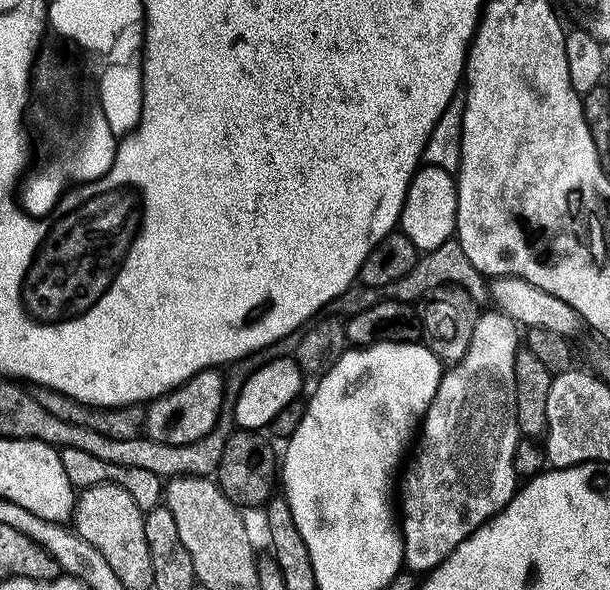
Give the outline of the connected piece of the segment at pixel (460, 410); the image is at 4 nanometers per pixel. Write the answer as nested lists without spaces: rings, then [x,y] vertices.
[[[496,309],[478,314],[471,341],[458,363],[442,374],[439,389],[419,427],[421,448],[404,468],[405,480],[399,483],[399,503],[405,506],[403,538],[404,566],[413,573],[428,573],[438,567],[475,529],[493,518],[511,502],[519,487],[513,458],[519,440],[515,357],[519,350],[519,327],[511,317]]]

